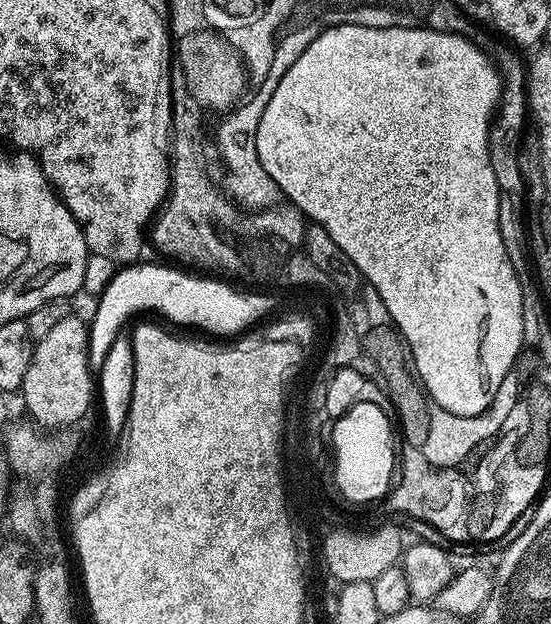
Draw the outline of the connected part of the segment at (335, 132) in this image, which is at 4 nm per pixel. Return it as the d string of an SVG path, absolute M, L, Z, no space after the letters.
M333 25L328 27L321 35L317 35L317 39L313 39L313 43L304 45L303 54L297 60L290 62L282 70L281 74L281 83L277 83L275 86L273 95L261 115L261 123L257 127L257 135L255 136L257 155L261 159L261 167L265 167L265 171L269 171L273 183L277 183L280 194L292 206L295 206L308 222L312 223L312 221L316 221L327 232L327 241L332 245L336 245L343 256L356 265L356 269L361 274L362 280L366 284L373 286L377 291L377 295L381 295L381 303L385 303L385 307L389 313L395 313L397 325L403 328L403 333L406 337L411 337L413 359L418 359L419 361L421 376L427 377L427 385L431 385L431 395L433 395L433 399L437 399L437 403L442 409L449 411L453 415L465 415L466 417L472 417L481 411L485 411L489 407L491 400L497 395L497 387L501 387L505 375L509 375L509 371L513 367L513 363L523 346L523 291L525 288L524 282L519 282L522 281L520 274L515 272L513 263L505 251L505 243L501 239L501 227L499 226L499 188L497 187L497 175L493 175L493 163L491 162L491 152L489 151L491 126L499 107L499 97L503 93L503 79L495 61L484 50L480 49L475 42L465 39L456 33L446 33L445 31L423 28L410 29L409 27Z

